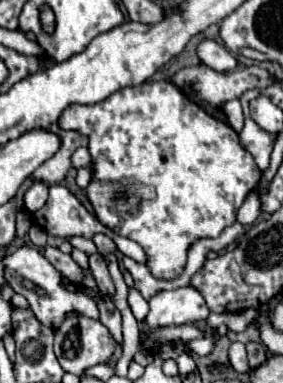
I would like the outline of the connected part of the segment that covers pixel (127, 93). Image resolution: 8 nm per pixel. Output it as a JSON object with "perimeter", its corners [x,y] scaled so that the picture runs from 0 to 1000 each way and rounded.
{"perimeter":[[[601,209],[509,214],[481,230],[431,230],[325,277],[240,277],[212,308],[212,329],[233,339],[276,339],[318,366],[311,392],[332,428],[332,465],[304,491],[304,512],[339,564],[360,569],[375,554],[417,559],[424,580],[382,590],[424,616],[459,621],[502,642],[516,658],[516,695],[530,700],[537,721],[565,731],[608,731],[643,715],[657,658],[693,627],[763,621],[799,590],[820,590],[869,507],[890,501],[890,491],[905,491],[926,465],[926,444],[905,433],[890,402],[855,386],[841,350],[806,324],[742,303],[714,277],[678,266],[636,230],[601,219]]]}

